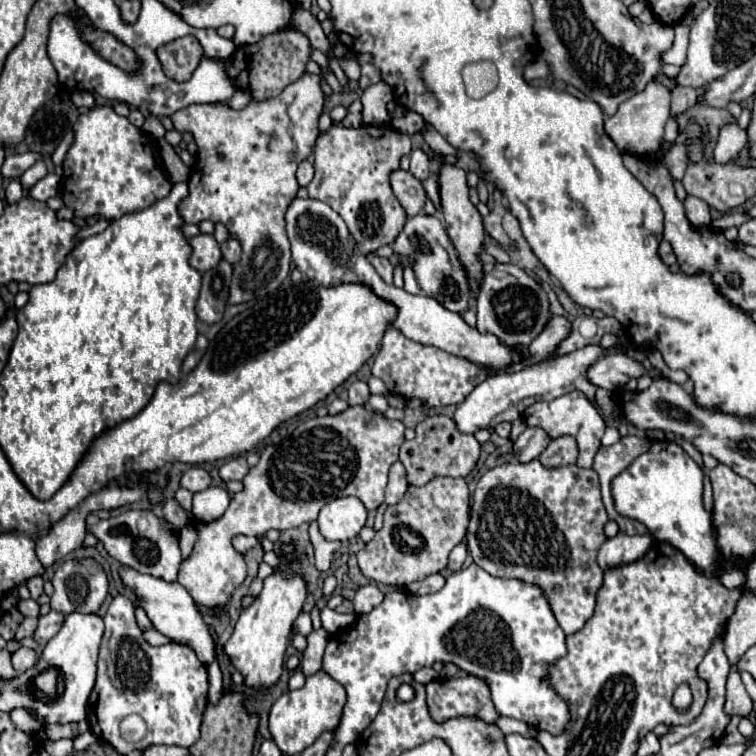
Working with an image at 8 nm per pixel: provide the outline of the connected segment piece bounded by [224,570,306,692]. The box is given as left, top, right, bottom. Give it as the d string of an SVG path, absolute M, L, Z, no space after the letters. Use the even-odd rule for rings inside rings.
M282 570L264 580L264 590L256 602L242 610L230 640L224 644L232 666L244 676L244 686L256 692L270 690L284 672L284 654L292 634L292 622L296 620L306 600L306 582L302 576L290 576Z

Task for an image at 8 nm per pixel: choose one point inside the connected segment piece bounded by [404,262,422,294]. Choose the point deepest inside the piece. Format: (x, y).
(411, 286)

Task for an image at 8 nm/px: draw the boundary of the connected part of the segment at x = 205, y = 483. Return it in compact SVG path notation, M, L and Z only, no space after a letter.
M192 466L182 474L180 486L190 490L190 492L202 492L202 490L206 490L210 486L210 476L208 476L206 470L202 470L198 466Z

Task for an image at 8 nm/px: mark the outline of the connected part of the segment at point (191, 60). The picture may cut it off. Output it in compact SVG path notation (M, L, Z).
M186 36L186 38L178 38L164 44L158 50L158 56L164 66L164 72L172 80L186 82L192 76L192 72L198 68L204 56L204 50L194 36Z

